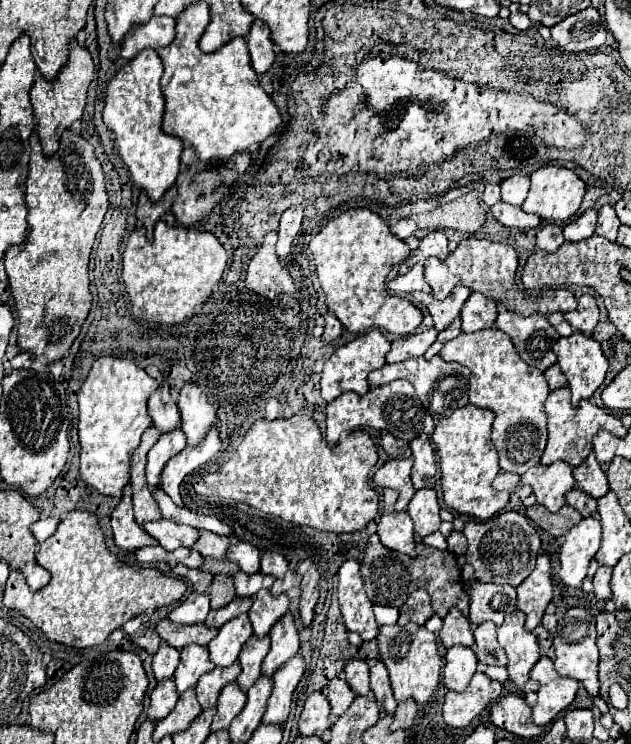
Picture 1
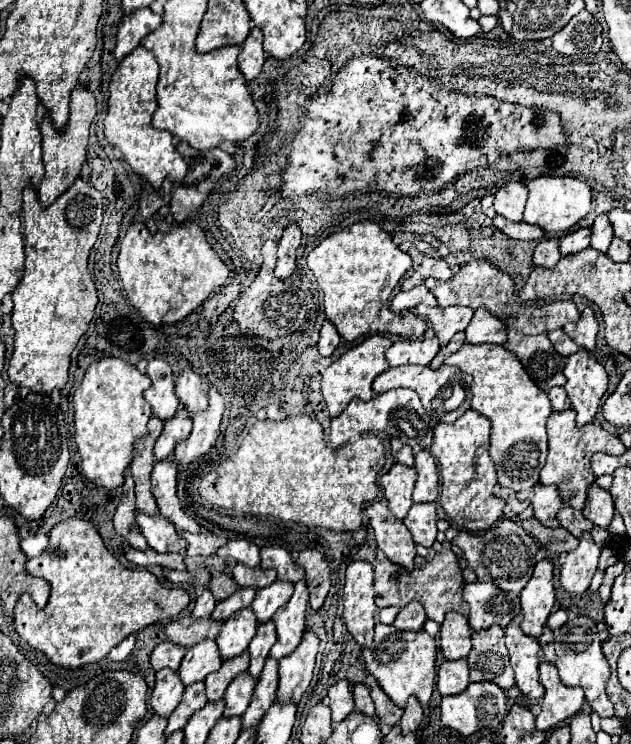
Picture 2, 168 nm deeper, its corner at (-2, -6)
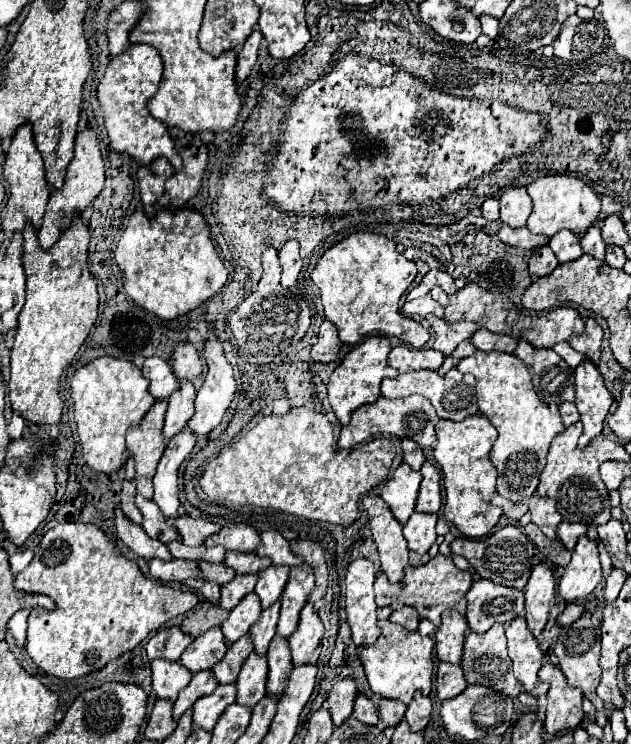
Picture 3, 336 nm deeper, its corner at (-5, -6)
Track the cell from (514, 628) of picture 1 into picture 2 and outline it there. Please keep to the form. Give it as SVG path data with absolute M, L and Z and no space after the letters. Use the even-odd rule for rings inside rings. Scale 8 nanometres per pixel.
M518 614L504 630L506 634L506 648L510 656L512 670L516 674L516 686L524 696L534 700L544 696L544 688L538 682L538 666L542 662L542 648L536 638L526 636L520 630L522 616Z

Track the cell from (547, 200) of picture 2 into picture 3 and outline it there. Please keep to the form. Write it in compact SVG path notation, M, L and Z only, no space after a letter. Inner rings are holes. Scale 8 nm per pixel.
M553 174L553 176L543 176L537 178L535 182L531 182L527 186L527 192L533 200L533 212L527 220L527 228L535 234L545 234L545 236L553 236L555 232L567 228L579 236L585 234L585 230L595 222L601 202L599 196L595 194L595 190L591 186L587 186L585 182L581 182L575 176L567 176L567 174Z

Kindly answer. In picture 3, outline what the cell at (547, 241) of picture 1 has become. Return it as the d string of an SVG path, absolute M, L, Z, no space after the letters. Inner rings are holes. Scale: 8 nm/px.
M541 246L541 248L535 250L535 254L529 260L529 272L533 276L537 276L537 278L539 276L547 276L547 274L551 274L555 270L557 264L559 262L557 262L555 254L551 252L551 248L549 246Z

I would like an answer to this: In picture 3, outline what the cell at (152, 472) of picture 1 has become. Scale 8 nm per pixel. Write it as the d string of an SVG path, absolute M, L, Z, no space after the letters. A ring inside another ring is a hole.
M183 382L181 388L171 394L169 408L165 414L165 428L163 428L165 442L169 442L173 436L177 436L185 428L185 424L191 420L195 394L197 392L191 382Z

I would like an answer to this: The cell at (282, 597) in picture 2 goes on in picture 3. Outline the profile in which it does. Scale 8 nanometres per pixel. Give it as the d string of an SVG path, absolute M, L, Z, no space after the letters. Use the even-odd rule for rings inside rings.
M271 566L263 572L259 572L259 580L255 586L255 594L261 600L263 608L269 608L271 604L275 604L289 580L289 568L287 566Z

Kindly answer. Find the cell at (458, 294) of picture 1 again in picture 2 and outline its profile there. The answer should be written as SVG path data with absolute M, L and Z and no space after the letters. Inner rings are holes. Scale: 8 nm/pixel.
M420 304L416 308L416 314L432 324L432 328L436 332L436 338L438 338L440 346L444 348L456 332L466 330L466 326L470 324L470 320L474 316L474 310L464 308L464 306L450 306L450 308L438 308L436 306L436 308L430 308L430 306Z

